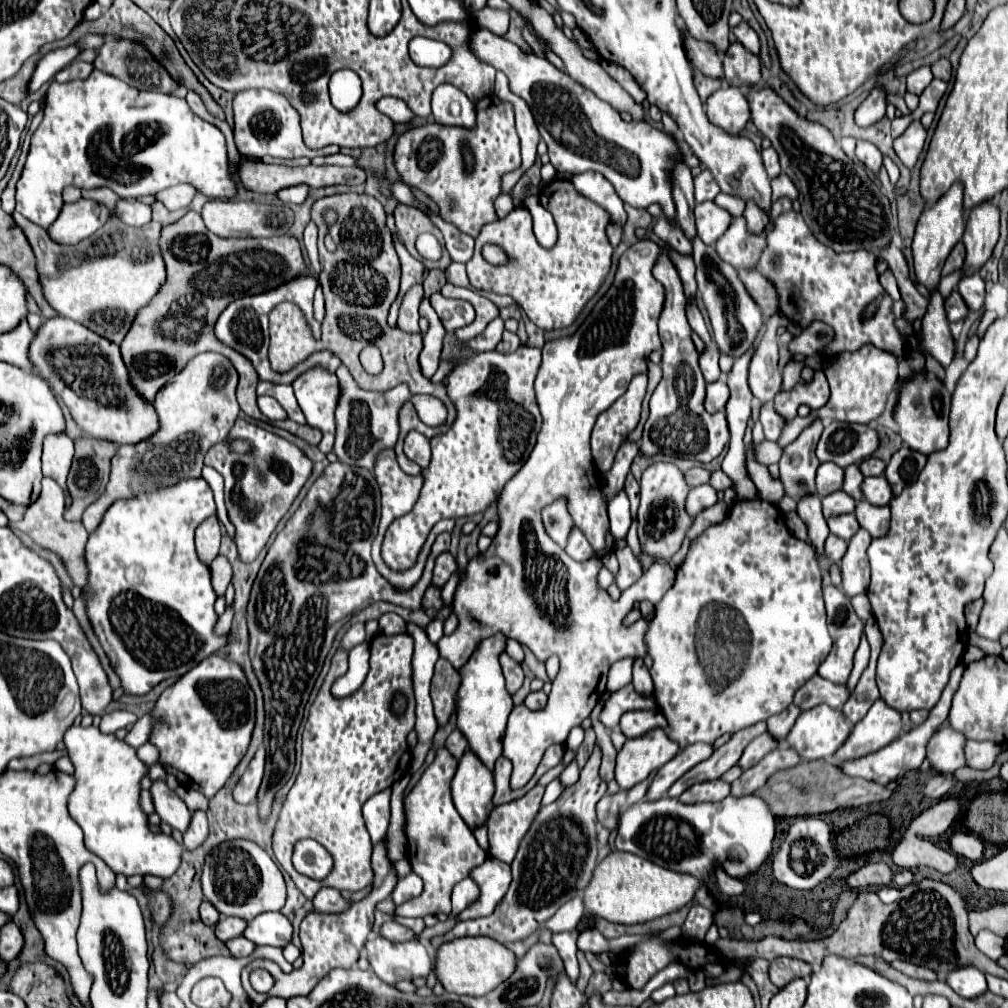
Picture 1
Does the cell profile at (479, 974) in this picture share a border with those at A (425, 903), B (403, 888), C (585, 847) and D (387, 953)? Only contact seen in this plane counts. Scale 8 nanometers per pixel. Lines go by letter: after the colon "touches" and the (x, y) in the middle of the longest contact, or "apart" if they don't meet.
A: apart
B: apart
C: touches (472, 936)
D: touches (431, 961)

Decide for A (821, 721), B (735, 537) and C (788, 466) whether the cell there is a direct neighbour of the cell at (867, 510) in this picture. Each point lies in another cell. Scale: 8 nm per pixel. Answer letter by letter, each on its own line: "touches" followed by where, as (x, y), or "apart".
A: apart
B: apart
C: apart

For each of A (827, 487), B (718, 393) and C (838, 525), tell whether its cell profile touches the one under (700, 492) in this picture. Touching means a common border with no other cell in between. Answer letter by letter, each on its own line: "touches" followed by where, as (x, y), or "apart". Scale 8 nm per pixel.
A: apart
B: apart
C: apart

